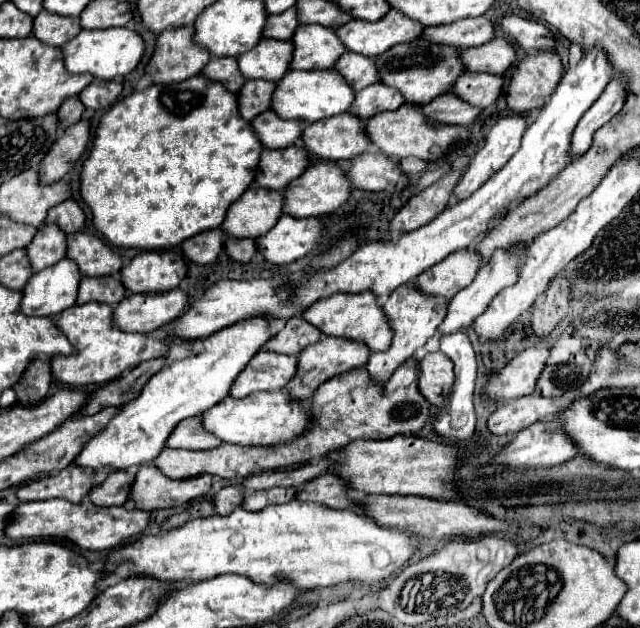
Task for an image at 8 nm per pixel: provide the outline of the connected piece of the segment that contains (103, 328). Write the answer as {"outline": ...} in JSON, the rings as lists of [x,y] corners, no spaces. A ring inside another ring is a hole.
{"outline":[[[88,302],[84,306],[72,306],[56,316],[56,326],[66,334],[76,354],[52,356],[52,378],[68,386],[86,386],[86,384],[104,384],[118,378],[126,368],[136,366],[144,360],[166,356],[168,344],[162,340],[150,338],[148,334],[128,334],[120,332],[112,324],[112,308],[100,306],[98,302]]]}

